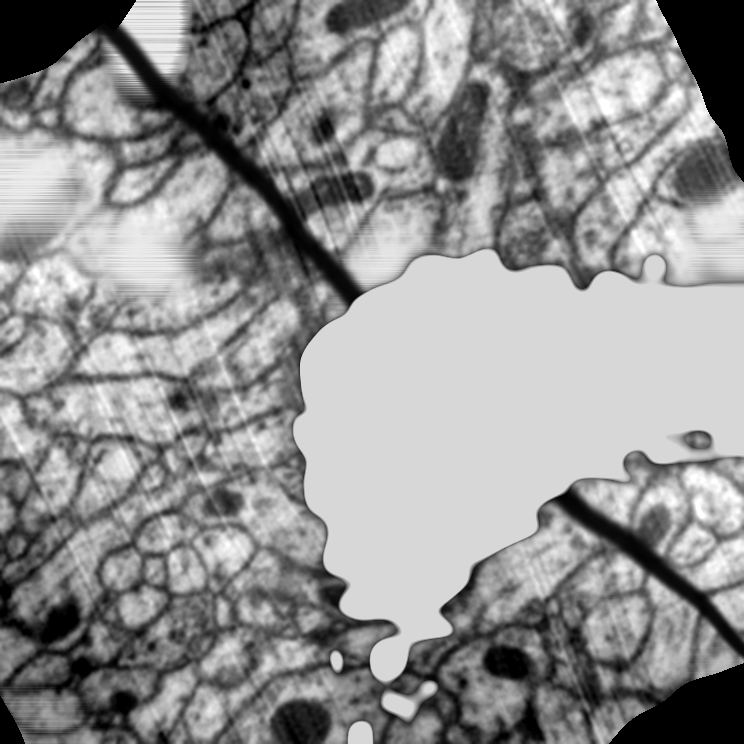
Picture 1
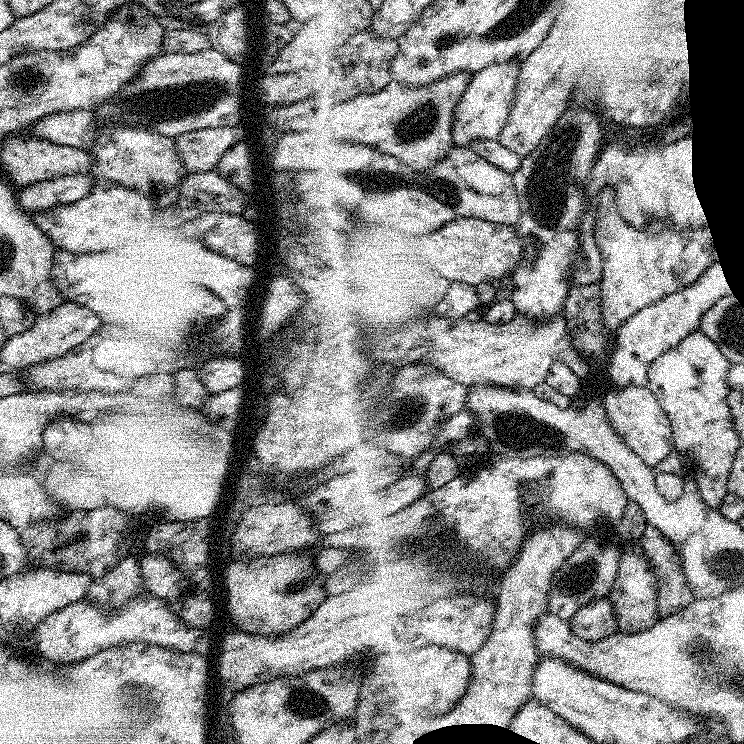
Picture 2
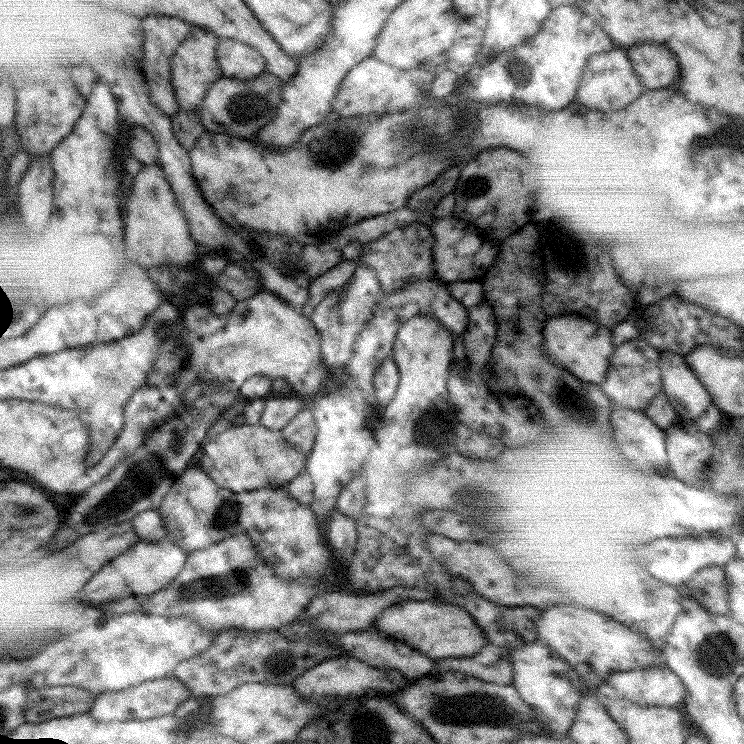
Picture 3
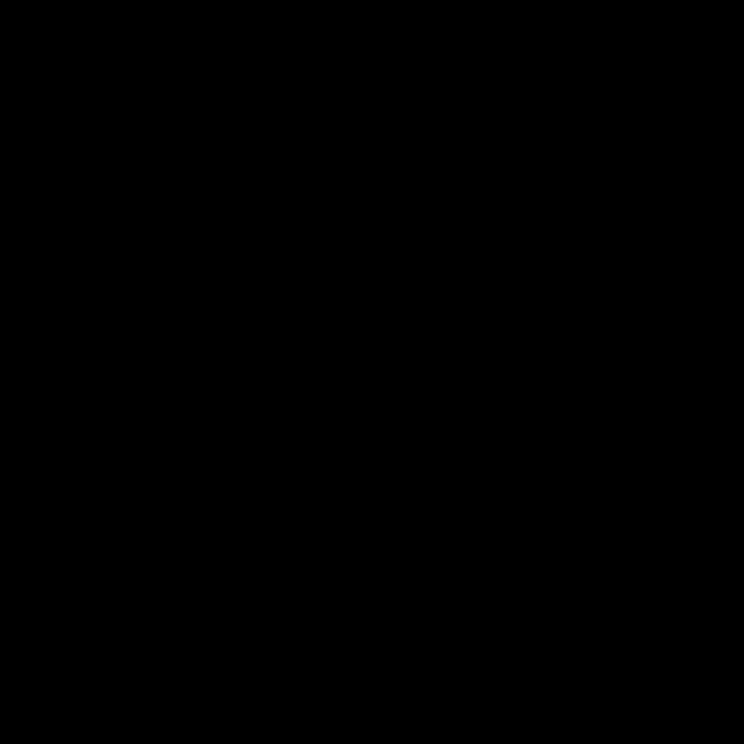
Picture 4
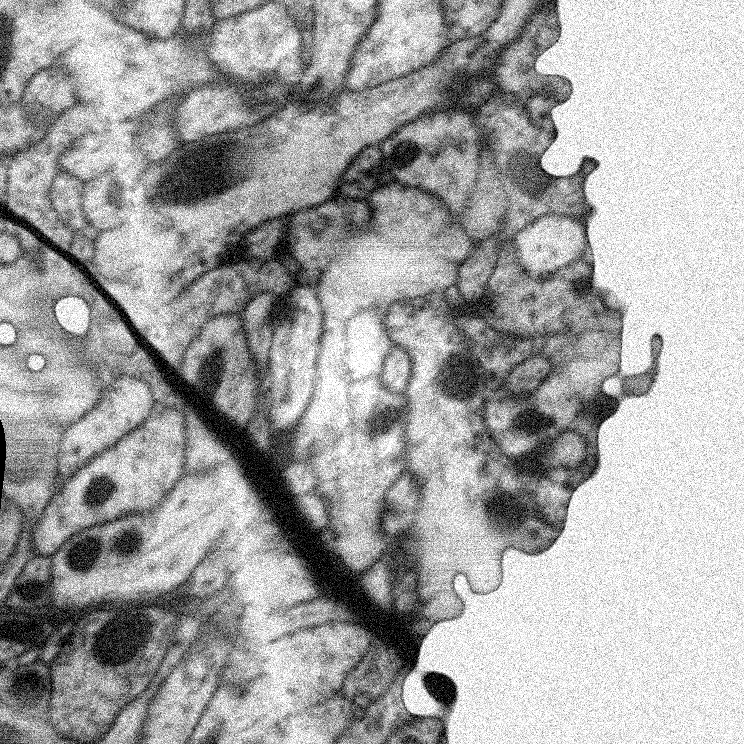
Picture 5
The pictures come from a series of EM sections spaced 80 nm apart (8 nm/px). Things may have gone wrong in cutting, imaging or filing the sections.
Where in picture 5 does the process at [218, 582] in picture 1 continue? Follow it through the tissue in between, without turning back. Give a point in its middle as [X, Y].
[549, 242]

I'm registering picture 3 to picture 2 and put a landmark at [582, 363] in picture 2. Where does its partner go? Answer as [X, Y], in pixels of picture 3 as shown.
[188, 312]

